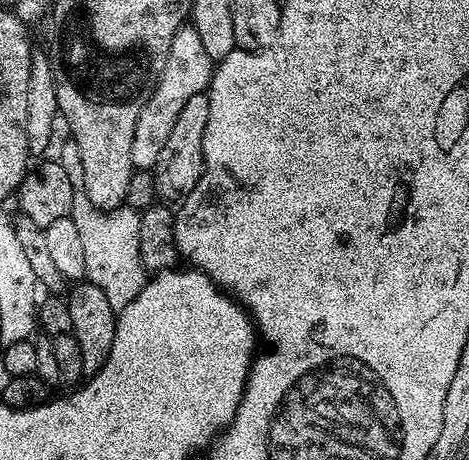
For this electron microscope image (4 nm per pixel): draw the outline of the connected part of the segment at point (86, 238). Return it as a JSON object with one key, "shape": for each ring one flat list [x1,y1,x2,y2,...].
{"shape":[[68,141,58,155,58,162,70,177,70,185,74,189,71,219,78,229,78,238,82,241,83,260,86,261,84,279,98,285,102,293,106,293,106,301,110,301,113,309,130,305,134,297,144,288,146,272,142,265,142,257,138,249,138,229,140,228,140,212,133,207,121,205,110,211,101,211,86,197,84,192,84,174,82,173,82,157,75,143]]}

